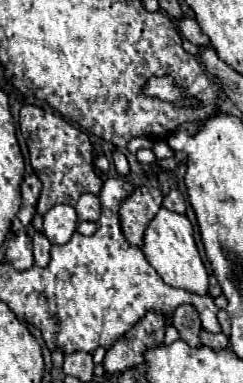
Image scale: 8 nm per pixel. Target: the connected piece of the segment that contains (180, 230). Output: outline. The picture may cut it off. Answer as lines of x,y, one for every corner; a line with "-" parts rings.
161,207
157,215
147,223
143,233
143,253
147,261
153,265
153,269
161,275
165,283
171,287
181,287
197,295
207,295
209,291
209,277
203,267
203,261
199,257
195,239
193,239
193,227
185,215
179,215
175,211
169,211

